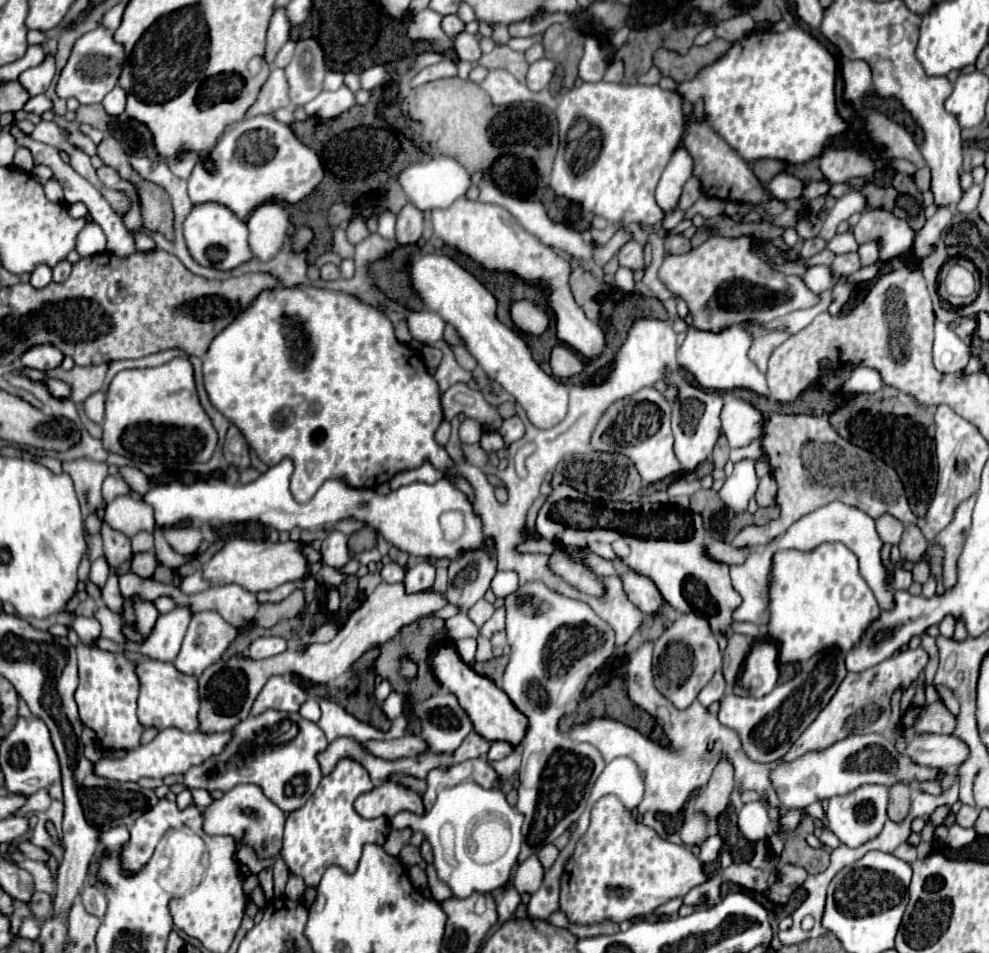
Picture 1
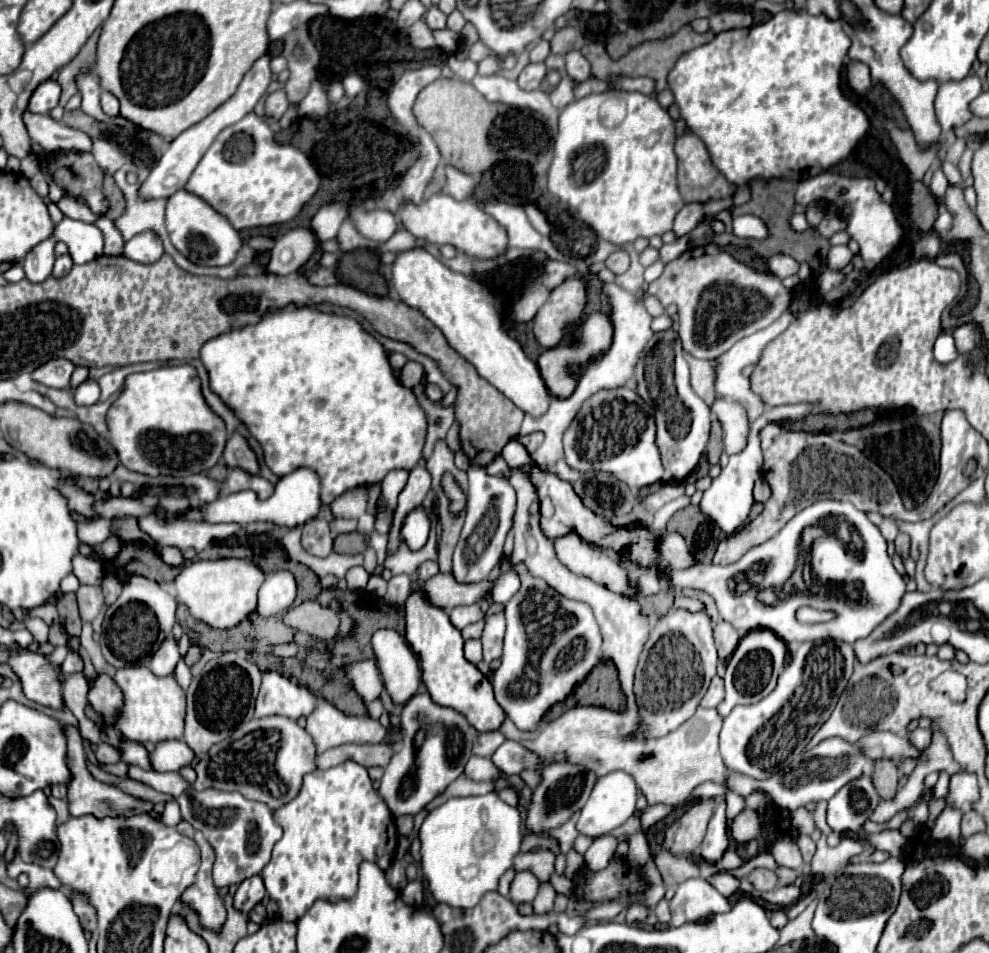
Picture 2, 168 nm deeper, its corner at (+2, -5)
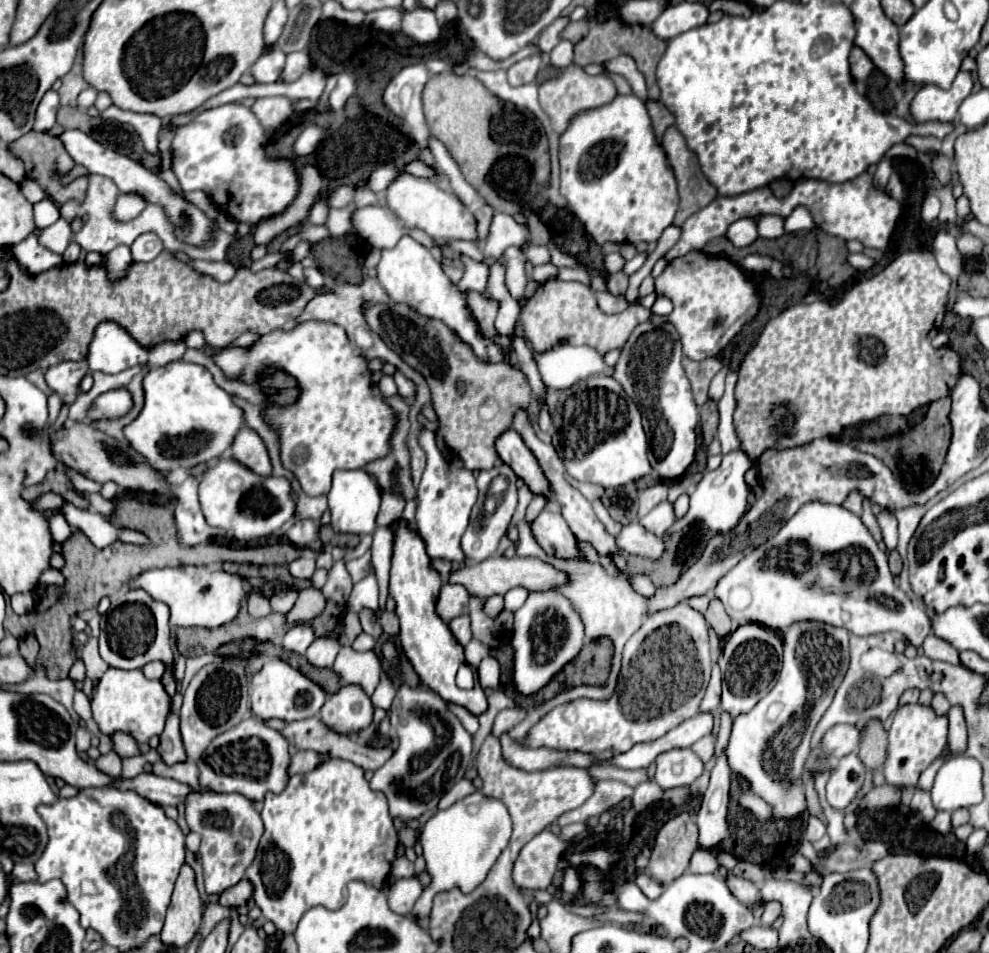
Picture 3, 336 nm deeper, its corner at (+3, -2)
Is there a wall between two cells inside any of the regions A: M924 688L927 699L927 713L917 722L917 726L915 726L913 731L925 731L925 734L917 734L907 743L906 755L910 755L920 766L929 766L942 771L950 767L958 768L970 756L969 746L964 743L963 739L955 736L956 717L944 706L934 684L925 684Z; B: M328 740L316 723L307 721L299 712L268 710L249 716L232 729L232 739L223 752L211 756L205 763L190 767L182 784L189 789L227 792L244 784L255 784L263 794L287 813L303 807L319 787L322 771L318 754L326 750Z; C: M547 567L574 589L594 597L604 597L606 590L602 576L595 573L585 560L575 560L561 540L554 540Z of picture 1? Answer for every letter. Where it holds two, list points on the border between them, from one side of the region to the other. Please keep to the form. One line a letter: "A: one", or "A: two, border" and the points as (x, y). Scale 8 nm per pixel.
A: two, border (925, 734), (927, 732), (953, 734)
B: one
C: one

